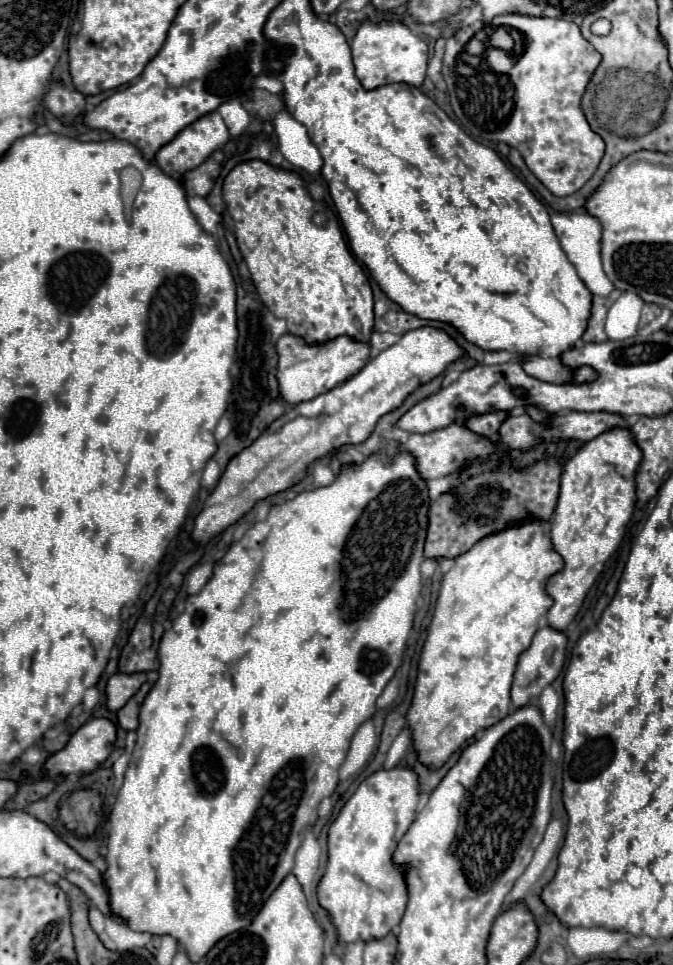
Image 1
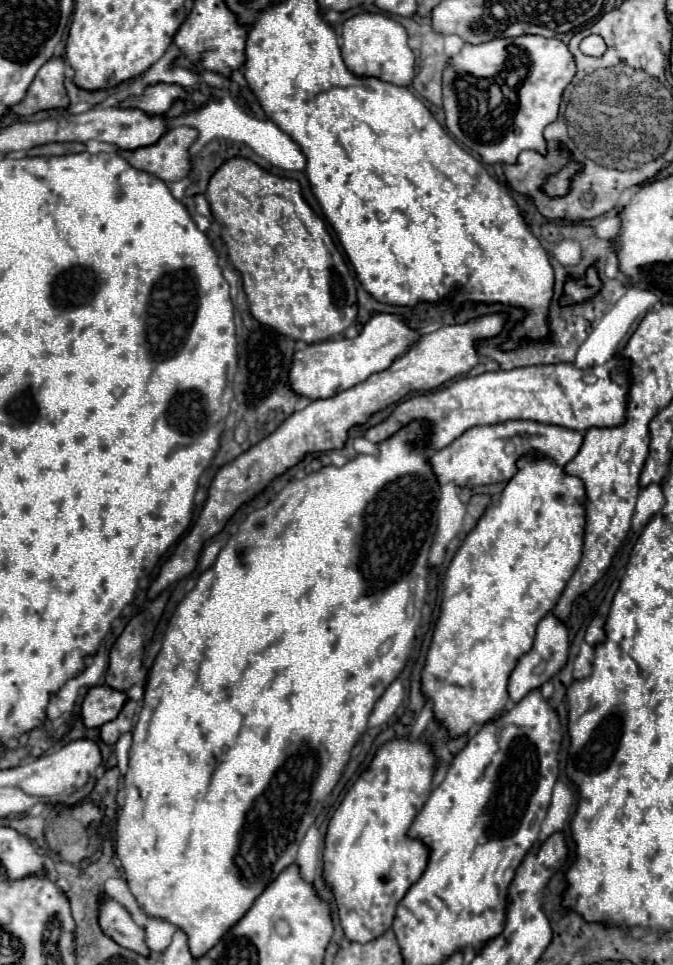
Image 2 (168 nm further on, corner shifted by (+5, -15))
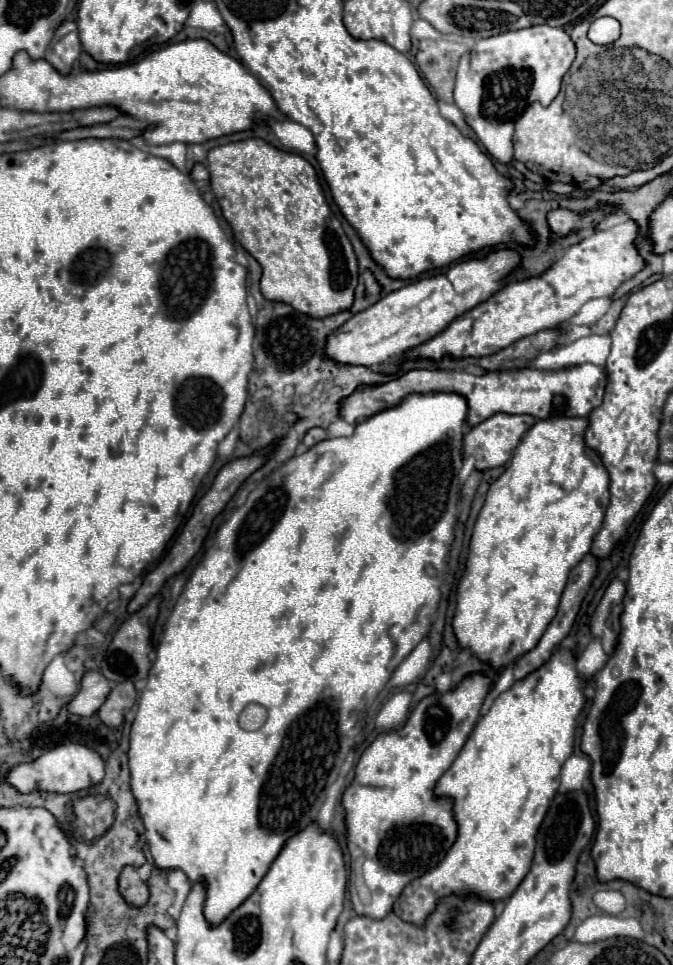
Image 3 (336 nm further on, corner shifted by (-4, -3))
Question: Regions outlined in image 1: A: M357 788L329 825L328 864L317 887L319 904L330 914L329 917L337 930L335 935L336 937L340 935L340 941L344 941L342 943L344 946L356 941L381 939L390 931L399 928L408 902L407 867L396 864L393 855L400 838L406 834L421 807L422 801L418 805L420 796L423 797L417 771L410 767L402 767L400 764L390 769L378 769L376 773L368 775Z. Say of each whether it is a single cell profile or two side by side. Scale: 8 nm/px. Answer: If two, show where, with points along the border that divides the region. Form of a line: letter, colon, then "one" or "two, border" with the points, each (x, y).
A: one

